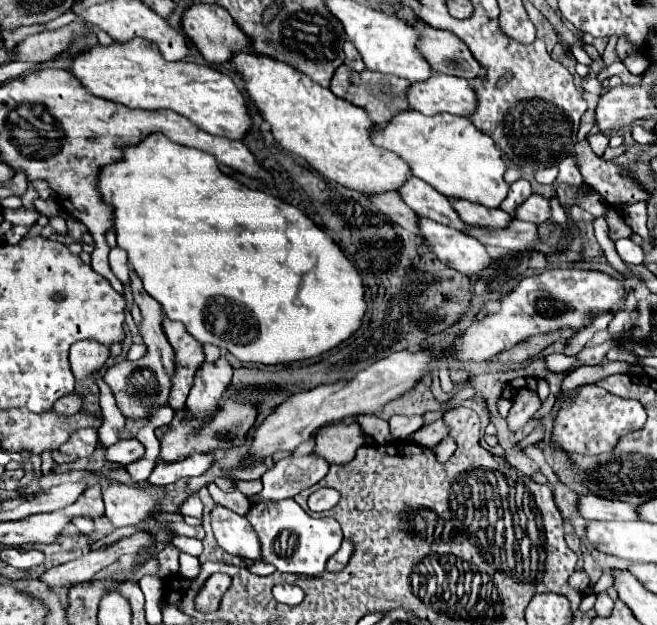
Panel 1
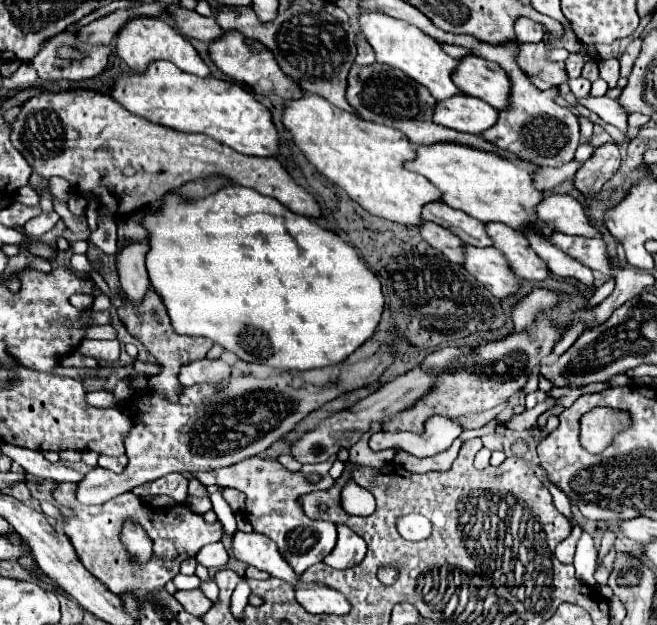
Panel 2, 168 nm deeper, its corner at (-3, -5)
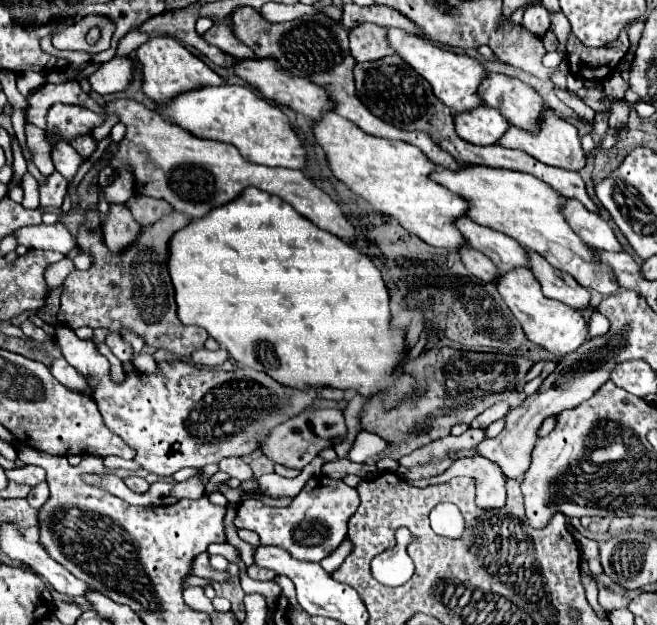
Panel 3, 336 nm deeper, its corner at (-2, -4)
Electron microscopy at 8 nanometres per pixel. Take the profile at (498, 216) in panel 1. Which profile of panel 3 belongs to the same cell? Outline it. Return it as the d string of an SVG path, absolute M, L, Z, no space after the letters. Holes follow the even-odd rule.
M529 253L529 255L531 255L533 275L539 279L545 297L557 299L573 309L589 309L591 291L579 287L575 279L571 279L571 275L563 275L561 271L555 271L555 267L543 261L543 257L535 253Z

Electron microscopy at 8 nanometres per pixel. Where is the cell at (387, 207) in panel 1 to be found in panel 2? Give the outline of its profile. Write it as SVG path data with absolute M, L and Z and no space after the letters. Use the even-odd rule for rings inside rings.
M422 220L418 226L416 226L416 232L420 234L422 240L426 240L432 248L440 250L448 260L456 262L456 264L462 264L462 240L458 236L454 236L450 230L434 224L434 222L426 222Z

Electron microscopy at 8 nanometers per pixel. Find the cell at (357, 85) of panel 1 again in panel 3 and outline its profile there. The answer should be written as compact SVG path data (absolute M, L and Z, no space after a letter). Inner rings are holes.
M389 55L389 57L377 59L377 61L369 61L369 63L357 63L355 65L355 83L357 83L357 95L359 95L361 103L379 119L383 119L383 121L387 121L387 123L391 123L399 129L427 131L435 139L435 143L441 143L441 147L447 153L455 155L455 159L463 159L463 161L473 163L473 165L485 165L485 167L499 167L499 169L529 173L529 175L545 181L547 185L551 185L563 197L577 199L589 211L599 213L597 205L589 199L589 195L585 191L585 183L583 183L579 173L567 171L567 169L557 169L557 167L547 167L545 163L539 163L537 159L533 159L531 155L527 155L523 151L511 151L511 149L505 149L501 145L475 147L475 145L459 139L459 135L455 133L451 111L447 111L447 107L443 107L443 103L439 103L439 99L431 91L431 85L413 67L409 67L399 55Z

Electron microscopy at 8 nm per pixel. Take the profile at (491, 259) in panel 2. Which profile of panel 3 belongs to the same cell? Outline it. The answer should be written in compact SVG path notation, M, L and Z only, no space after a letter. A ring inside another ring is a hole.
M509 271L509 273L501 275L499 283L495 283L495 285L497 285L499 293L503 295L503 301L515 315L515 319L521 323L527 339L531 343L547 349L549 353L553 353L557 357L557 361L561 361L565 355L577 351L587 341L587 323L581 317L581 313L577 309L567 307L565 303L547 299L541 291L539 281L535 279L535 275L531 271Z

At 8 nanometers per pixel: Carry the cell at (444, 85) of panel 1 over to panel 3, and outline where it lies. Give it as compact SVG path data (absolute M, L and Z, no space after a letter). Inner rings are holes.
M479 107L479 111L455 119L457 135L473 145L495 145L509 127L509 121L491 107Z

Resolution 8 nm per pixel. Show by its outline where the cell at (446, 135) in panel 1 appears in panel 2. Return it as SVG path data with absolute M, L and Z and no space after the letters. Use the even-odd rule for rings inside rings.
M436 142L418 146L416 158L406 160L404 168L428 178L442 192L442 200L448 206L464 210L476 220L504 222L516 230L522 230L526 224L534 224L536 230L550 234L550 230L544 230L544 226L538 222L534 212L534 206L542 200L542 192L532 186L530 172L496 152L456 142Z

